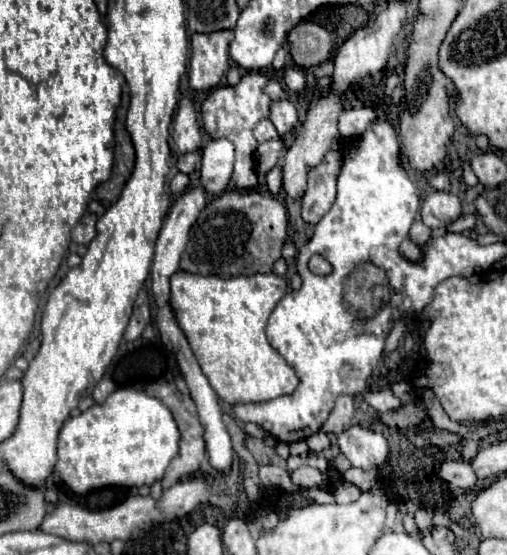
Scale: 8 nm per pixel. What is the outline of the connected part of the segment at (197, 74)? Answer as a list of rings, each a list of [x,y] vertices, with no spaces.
[[[231,30],[191,36],[189,86],[193,90],[211,90],[221,82],[223,74],[227,74],[231,66],[229,64],[231,40],[233,40]]]

